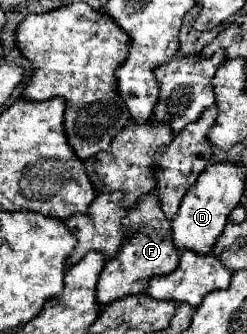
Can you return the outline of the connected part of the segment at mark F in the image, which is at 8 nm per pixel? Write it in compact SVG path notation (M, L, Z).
M157 192L141 196L137 206L131 208L129 214L123 218L123 226L131 230L131 238L117 252L117 256L105 264L105 268L99 276L97 300L103 306L121 296L127 296L127 294L143 294L153 276L169 274L179 266L181 254L171 238L171 220L165 218Z

